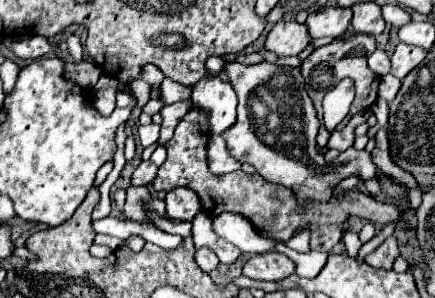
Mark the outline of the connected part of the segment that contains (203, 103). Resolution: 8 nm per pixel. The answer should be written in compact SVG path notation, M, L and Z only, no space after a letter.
M209 57L207 69L211 73L209 79L203 79L197 83L197 95L191 95L193 105L203 107L209 111L209 123L211 123L211 133L221 135L225 129L229 129L237 115L237 95L229 83L223 83L219 79L219 71L223 69L225 61L221 57Z

